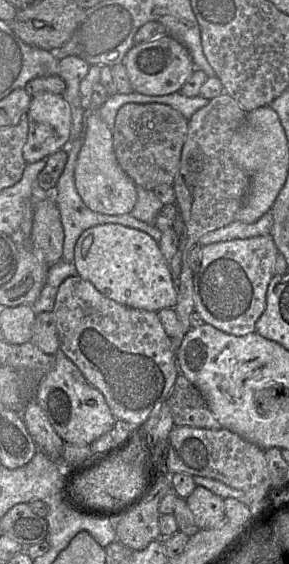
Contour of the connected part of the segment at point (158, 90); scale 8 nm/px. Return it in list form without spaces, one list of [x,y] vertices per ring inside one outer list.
[[[168,34],[134,45],[125,55],[125,66],[133,92],[147,96],[163,96],[180,91],[195,70],[187,48]]]

